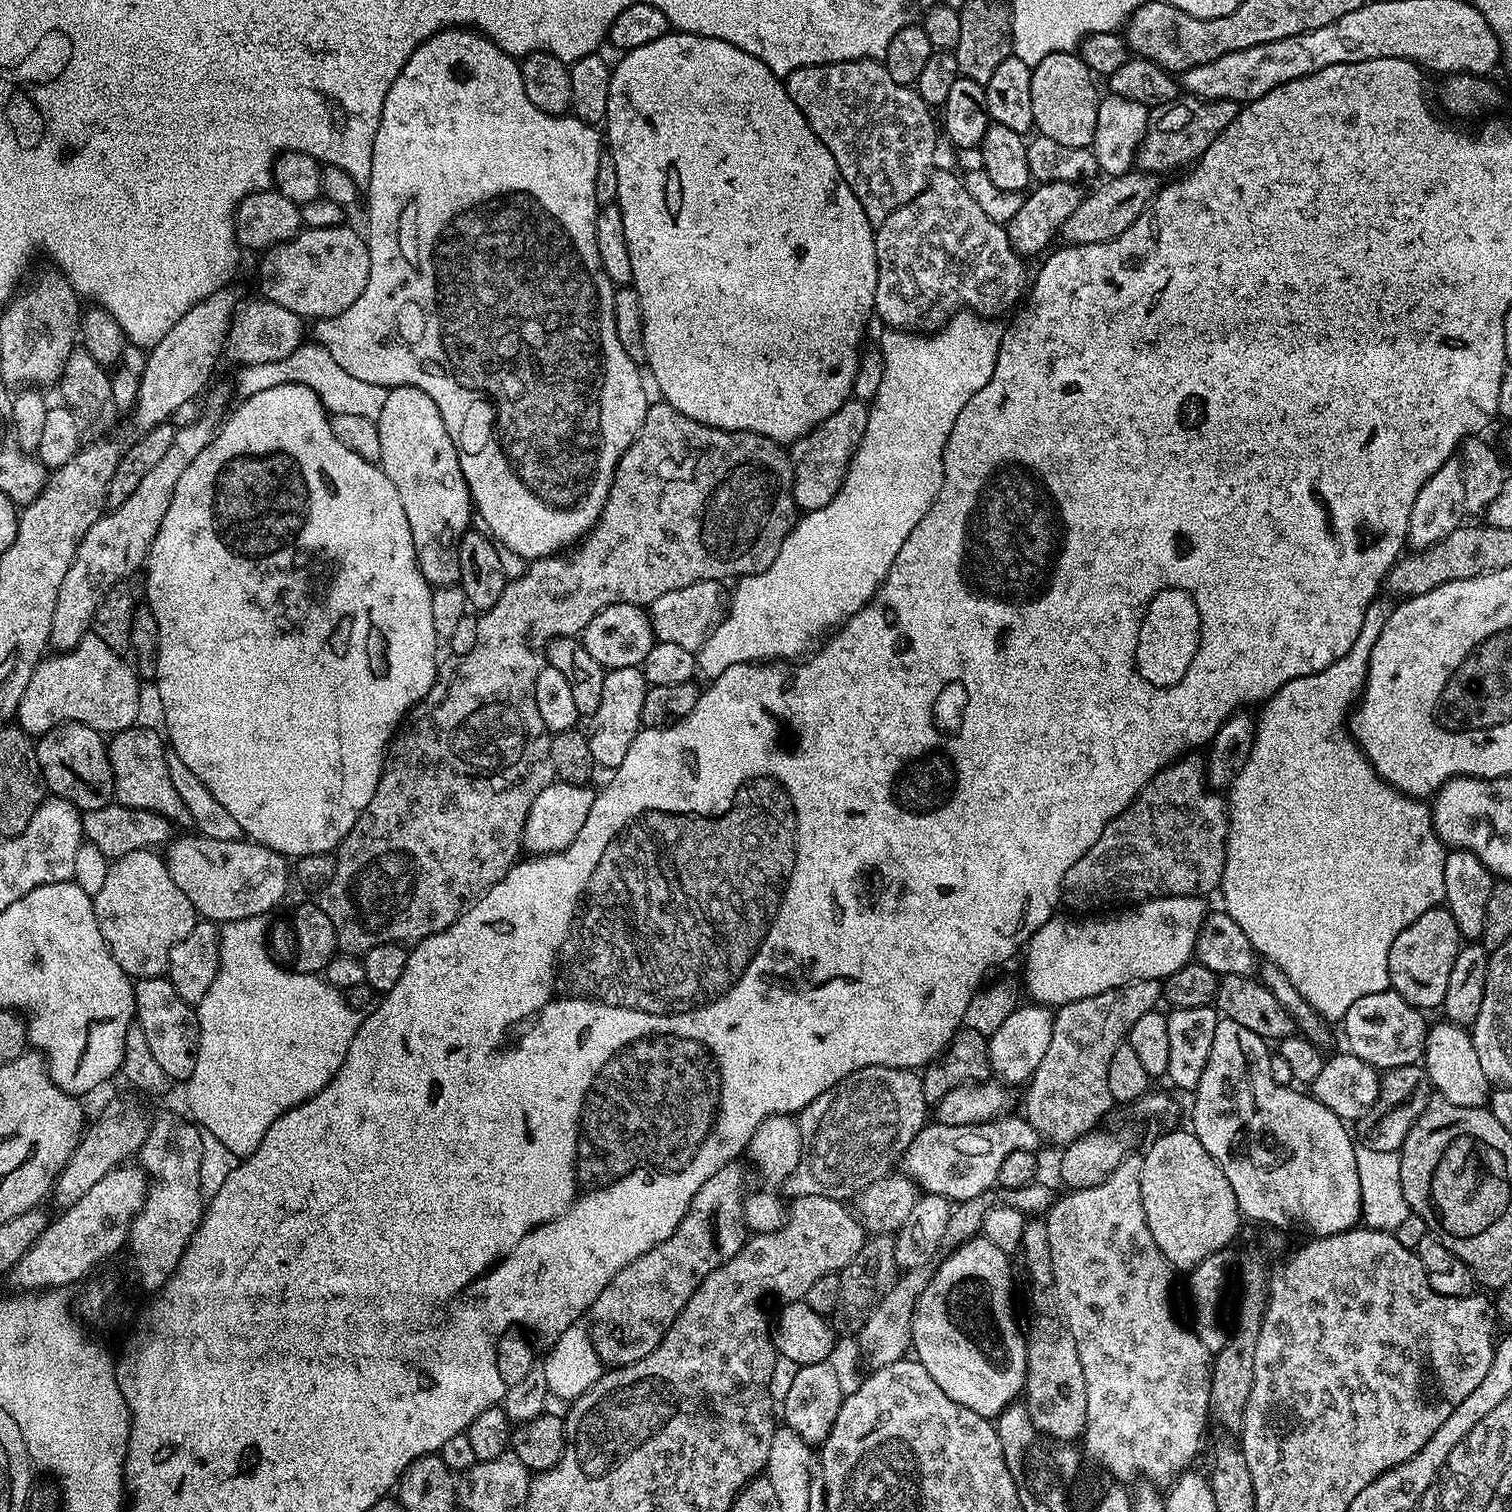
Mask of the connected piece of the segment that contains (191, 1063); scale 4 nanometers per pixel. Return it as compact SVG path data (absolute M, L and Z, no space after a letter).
M167 975L146 976L137 979L135 1019L146 1030L150 1050L155 1060L162 1065L162 1070L173 1082L187 1082L194 1074L196 1055L200 1045L200 1023L193 1005L186 1003L182 994L174 990Z

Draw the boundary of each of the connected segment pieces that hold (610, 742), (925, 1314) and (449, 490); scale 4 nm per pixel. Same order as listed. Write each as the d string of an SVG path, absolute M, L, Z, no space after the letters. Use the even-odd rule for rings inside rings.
M614 668L604 673L601 701L598 710L587 721L586 735L593 762L600 768L615 770L626 758L626 750L630 750L630 742L640 733L642 718L642 702L646 698L650 685L644 678L640 668Z
M983 1238L967 1240L951 1251L916 1300L911 1351L942 1386L942 1394L974 1414L996 1418L1023 1393L1028 1378L1022 1328L1012 1317L1011 1259Z
M417 387L391 388L377 424L382 449L379 463L390 482L394 482L398 498L402 498L402 510L406 510L406 522L410 522L410 538L414 538L422 578L433 589L455 585L460 579L458 545L469 531L472 516L474 520L474 505L456 447L438 406Z

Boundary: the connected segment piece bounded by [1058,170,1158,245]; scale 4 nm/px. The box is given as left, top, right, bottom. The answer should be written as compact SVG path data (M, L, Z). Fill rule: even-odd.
M1133 170L1105 179L1101 188L1096 188L1085 195L1084 201L1066 218L1060 227L1058 236L1065 245L1069 244L1097 244L1118 238L1122 230L1126 230L1144 213L1144 209L1152 203L1152 197L1158 191L1157 177L1145 170Z

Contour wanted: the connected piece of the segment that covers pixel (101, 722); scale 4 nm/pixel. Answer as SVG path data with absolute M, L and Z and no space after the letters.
M89 634L78 642L68 652L52 654L41 659L32 671L30 682L20 699L20 705L16 708L15 719L19 727L29 734L43 734L49 732L56 724L66 724L73 720L79 724L90 726L95 732L101 734L115 734L125 732L133 727L140 716L140 684L137 673L131 663L124 661L125 657L119 652L110 650L102 638Z

